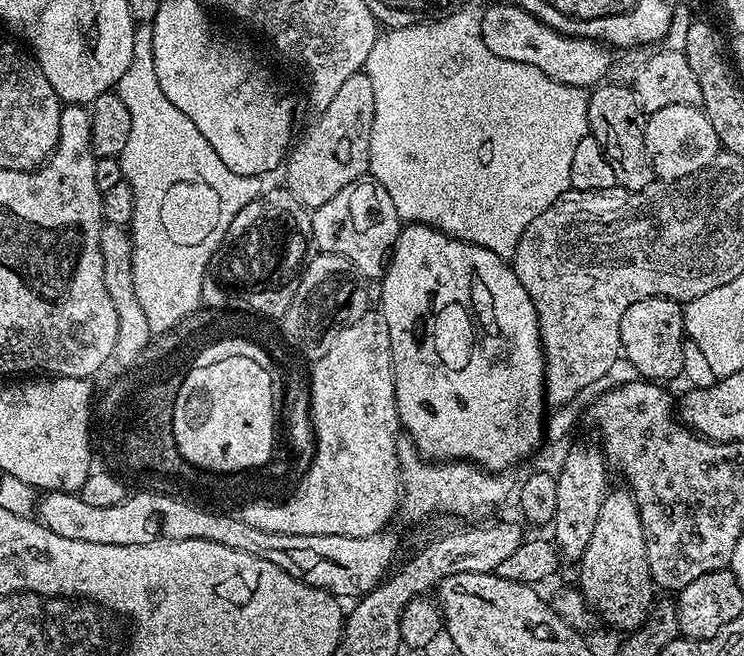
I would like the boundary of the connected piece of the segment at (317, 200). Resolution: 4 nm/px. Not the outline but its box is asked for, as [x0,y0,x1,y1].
[286,70,374,210]

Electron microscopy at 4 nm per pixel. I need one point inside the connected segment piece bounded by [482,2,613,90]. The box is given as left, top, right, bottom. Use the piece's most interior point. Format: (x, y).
(509, 32)

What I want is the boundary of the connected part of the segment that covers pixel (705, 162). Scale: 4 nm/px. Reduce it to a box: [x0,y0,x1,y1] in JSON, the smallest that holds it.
[644,104,722,181]

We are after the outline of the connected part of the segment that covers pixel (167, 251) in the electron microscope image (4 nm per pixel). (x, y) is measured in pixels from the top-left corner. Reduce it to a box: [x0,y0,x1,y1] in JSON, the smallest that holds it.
[114,27,262,334]

